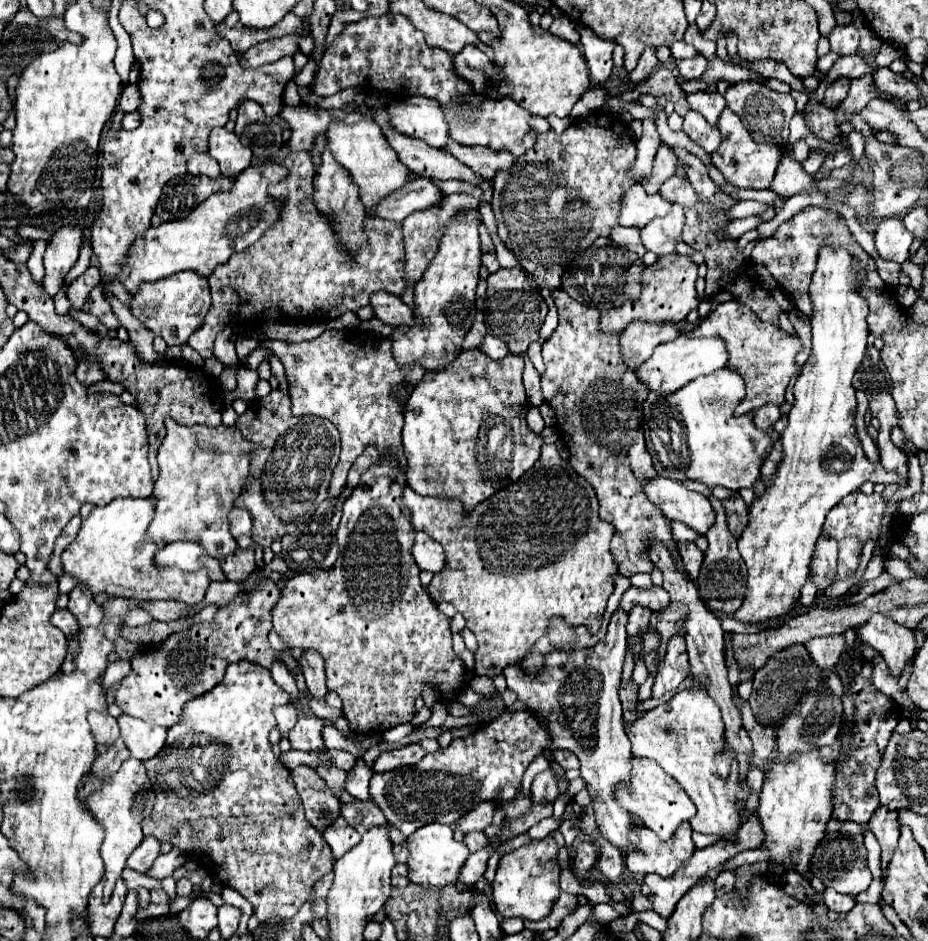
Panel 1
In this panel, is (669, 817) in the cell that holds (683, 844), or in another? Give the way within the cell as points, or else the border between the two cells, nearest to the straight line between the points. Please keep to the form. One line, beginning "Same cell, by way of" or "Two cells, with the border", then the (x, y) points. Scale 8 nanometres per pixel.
Two cells, with the border (645, 826), (654, 831), (659, 839), (667, 840), (675, 834), (675, 831), (678, 830), (682, 822), (689, 822)

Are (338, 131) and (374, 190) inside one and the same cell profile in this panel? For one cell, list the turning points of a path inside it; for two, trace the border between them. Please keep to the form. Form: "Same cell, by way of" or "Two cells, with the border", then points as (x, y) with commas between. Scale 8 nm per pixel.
Same cell, by way of (350, 161), (373, 190)

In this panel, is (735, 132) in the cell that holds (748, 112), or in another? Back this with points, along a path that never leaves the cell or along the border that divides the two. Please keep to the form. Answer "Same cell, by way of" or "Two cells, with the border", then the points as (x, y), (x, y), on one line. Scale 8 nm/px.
Two cells, with the border (727, 108), (739, 116), (741, 123), (747, 128), (747, 131), (749, 131), (751, 137), (757, 143), (785, 146)

